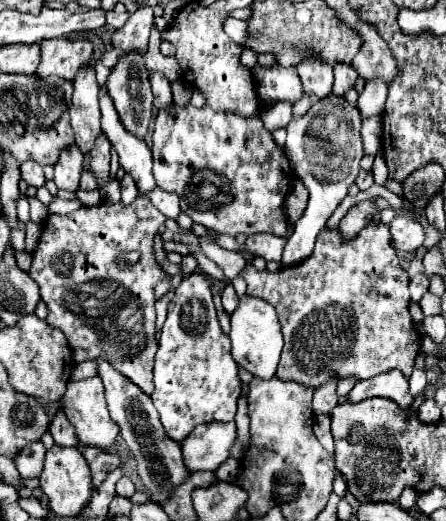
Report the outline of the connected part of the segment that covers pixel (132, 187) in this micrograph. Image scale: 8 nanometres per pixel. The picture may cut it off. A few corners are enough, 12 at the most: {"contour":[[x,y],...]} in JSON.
{"contour":[[128,173],[120,179],[124,205],[138,197],[136,183]]}

